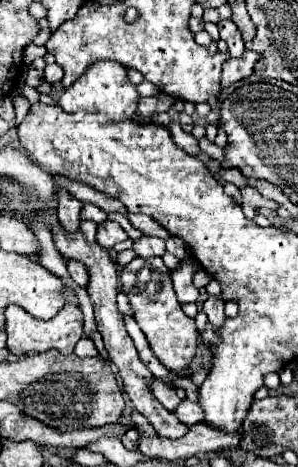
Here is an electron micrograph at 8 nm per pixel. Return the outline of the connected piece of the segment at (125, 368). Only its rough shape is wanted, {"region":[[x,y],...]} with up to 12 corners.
{"region":[[52,223],[64,259],[88,267],[98,331],[124,391],[160,437],[188,425],[158,405],[140,361],[116,307],[118,271],[108,251]]}

